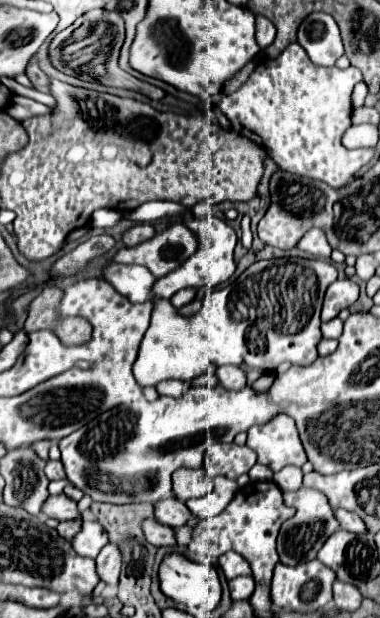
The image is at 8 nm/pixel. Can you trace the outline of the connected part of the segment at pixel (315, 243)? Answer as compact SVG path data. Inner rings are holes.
M316 227L312 231L306 231L306 235L298 241L298 249L318 257L318 259L330 259L330 245L326 243L326 235L322 235L322 231L318 231Z

